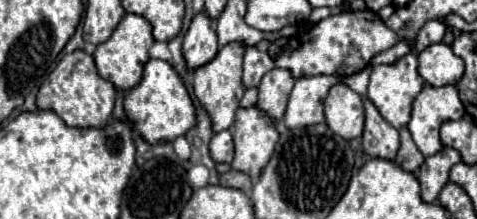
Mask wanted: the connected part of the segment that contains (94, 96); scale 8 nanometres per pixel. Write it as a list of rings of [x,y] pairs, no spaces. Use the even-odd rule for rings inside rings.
[[[79,50],[65,54],[37,92],[37,108],[55,112],[67,126],[73,128],[103,128],[111,120],[113,104],[115,86],[97,74],[93,56]]]

